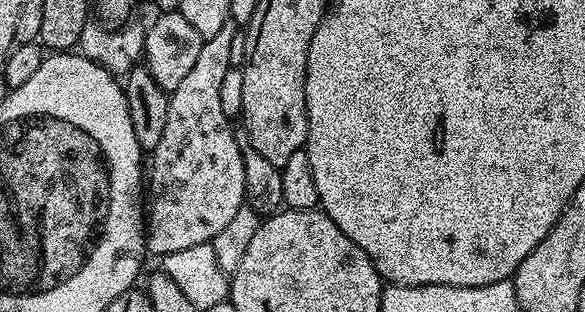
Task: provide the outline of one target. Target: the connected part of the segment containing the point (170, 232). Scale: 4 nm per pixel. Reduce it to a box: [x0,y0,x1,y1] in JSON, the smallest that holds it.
[145,19,246,257]

